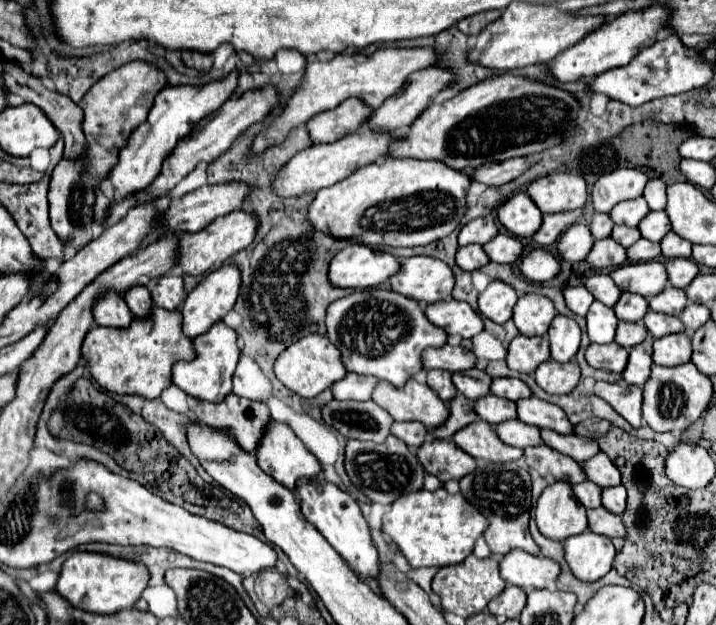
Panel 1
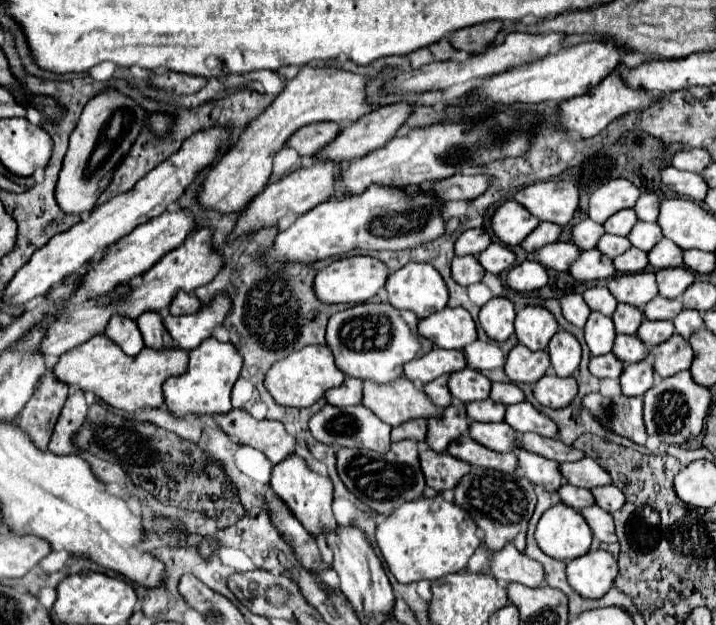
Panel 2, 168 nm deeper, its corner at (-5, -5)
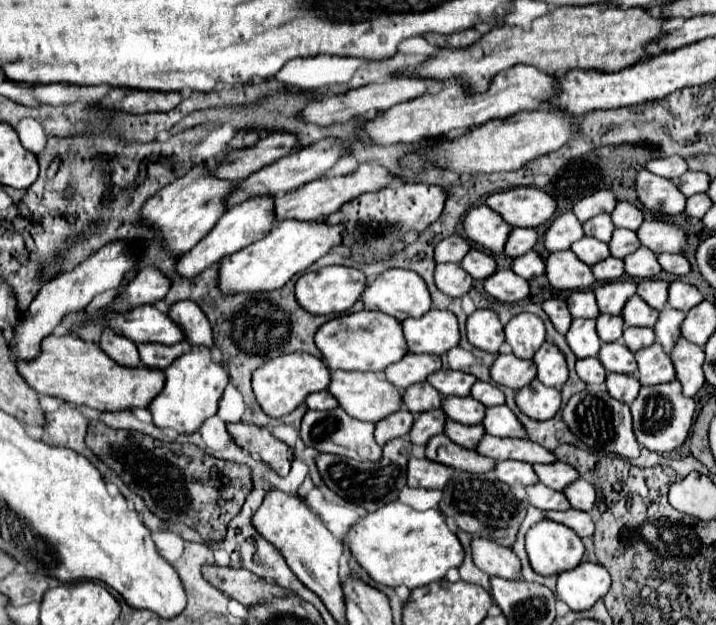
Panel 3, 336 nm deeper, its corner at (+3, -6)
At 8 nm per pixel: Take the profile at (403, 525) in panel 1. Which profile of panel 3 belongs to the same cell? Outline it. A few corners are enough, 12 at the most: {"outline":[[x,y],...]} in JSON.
{"outline":[[400,501],[342,543],[372,581],[416,589],[464,559],[438,509]]}

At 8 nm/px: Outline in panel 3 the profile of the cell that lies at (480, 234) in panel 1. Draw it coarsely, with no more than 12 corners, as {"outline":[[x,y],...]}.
{"outline":[[450,235],[436,245],[436,263],[460,263],[470,245]]}

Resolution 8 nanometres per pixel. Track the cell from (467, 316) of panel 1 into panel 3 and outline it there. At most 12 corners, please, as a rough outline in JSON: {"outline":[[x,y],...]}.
{"outline":[[456,315],[404,319],[408,353],[442,355],[460,341]]}

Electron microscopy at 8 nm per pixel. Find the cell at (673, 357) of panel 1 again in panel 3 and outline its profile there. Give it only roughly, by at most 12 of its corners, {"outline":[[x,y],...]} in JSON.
{"outline":[[658,343],[636,353],[640,385],[674,379],[670,357]]}

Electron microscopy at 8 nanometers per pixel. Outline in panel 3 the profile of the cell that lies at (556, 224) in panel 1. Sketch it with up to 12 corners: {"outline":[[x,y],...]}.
{"outline":[[512,229],[504,255],[520,257],[534,247],[534,229]]}

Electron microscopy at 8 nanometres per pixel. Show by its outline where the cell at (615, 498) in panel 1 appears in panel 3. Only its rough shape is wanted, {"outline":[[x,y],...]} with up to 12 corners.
{"outline":[[576,479],[562,491],[570,505],[590,511],[596,501],[596,489]]}

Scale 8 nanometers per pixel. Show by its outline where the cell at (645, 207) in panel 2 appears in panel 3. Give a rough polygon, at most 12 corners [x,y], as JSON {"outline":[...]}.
{"outline":[[622,201],[612,211],[614,227],[636,231],[642,211]]}

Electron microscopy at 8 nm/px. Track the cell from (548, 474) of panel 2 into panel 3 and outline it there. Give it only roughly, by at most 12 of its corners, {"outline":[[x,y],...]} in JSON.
{"outline":[[496,461],[494,473],[502,483],[524,487],[538,483],[532,465]]}

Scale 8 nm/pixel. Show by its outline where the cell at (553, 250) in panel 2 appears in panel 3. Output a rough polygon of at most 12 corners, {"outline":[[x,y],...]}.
{"outline":[[536,251],[516,257],[510,267],[522,279],[544,273],[544,259]]}

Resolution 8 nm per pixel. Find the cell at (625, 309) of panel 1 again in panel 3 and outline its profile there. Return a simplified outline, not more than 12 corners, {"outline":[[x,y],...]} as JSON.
{"outline":[[600,315],[596,331],[602,343],[622,339],[624,319]]}

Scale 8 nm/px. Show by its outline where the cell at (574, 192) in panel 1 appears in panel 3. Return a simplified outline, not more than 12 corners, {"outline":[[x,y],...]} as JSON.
{"outline":[[536,187],[498,191],[486,205],[512,227],[538,227],[556,201]]}

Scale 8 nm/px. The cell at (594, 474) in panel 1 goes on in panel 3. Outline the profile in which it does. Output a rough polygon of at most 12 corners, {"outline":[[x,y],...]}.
{"outline":[[566,463],[534,465],[546,487],[562,491],[580,475]]}

